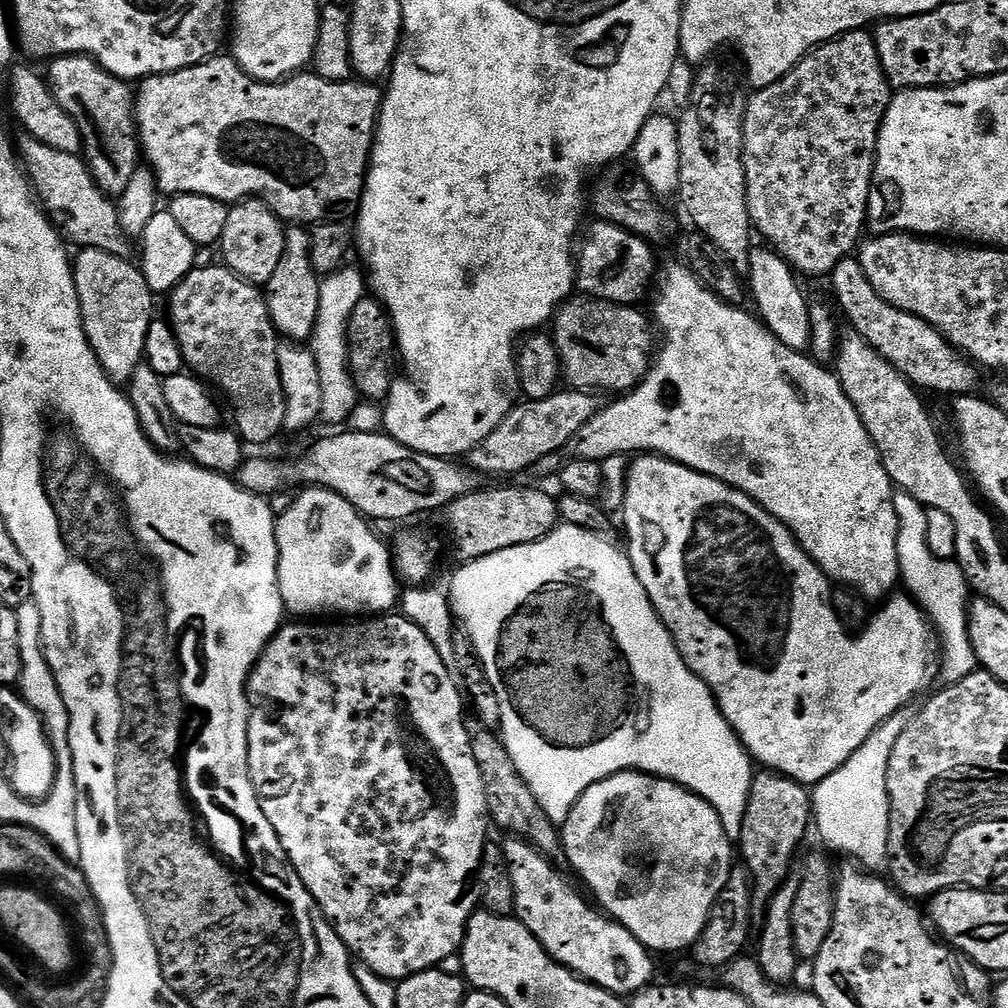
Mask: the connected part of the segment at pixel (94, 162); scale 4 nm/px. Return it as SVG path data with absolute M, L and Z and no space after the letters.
M57 56L46 71L46 79L52 89L58 106L62 106L65 116L72 117L80 127L82 156L92 171L97 186L109 198L119 198L130 186L136 169L142 160L142 149L138 143L138 129L134 119L134 92L129 81L119 80L101 68L91 56Z

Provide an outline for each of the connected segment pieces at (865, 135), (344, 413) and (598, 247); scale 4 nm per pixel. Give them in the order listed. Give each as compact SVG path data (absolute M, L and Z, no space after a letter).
M868 30L847 32L826 44L813 48L804 59L788 71L778 82L753 91L748 105L743 105L744 113L744 177L746 178L746 194L748 195L748 213L752 219L753 229L765 236L767 243L785 262L792 265L797 273L805 272L808 276L827 277L843 260L853 255L854 249L861 243L868 218L868 199L872 185L872 167L876 164L876 143L880 133L880 124L888 109L890 85L884 74L884 67L878 58L876 41L873 33Z
M345 266L333 276L323 277L320 285L320 301L318 302L318 318L308 341L308 348L318 365L318 376L321 379L322 410L321 421L341 427L355 410L360 395L353 386L352 376L348 370L348 319L354 314L354 306L366 296L366 276L359 267Z
M597 219L593 223L588 233L586 228L578 244L578 255L575 257L576 288L583 295L593 296L596 300L639 305L639 300L647 294L651 284L653 287L658 276L656 256L652 253L653 245L610 221Z

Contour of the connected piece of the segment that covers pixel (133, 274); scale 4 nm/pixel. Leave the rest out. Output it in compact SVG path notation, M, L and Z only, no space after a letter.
M85 248L77 253L77 256L76 253L74 256L74 275L86 338L102 366L104 375L117 386L127 385L132 379L134 370L144 358L146 330L150 330L154 319L154 313L152 313L154 293L148 287L143 271L137 265L135 268L132 260L123 260L97 248Z

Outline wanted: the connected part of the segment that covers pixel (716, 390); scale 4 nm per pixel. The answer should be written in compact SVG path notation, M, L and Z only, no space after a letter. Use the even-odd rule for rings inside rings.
M677 262L663 276L664 273L658 280L660 293L656 296L654 324L659 335L661 337L664 335L664 345L662 343L659 345L654 356L654 363L648 369L648 375L636 388L613 399L616 401L609 408L608 405L601 407L600 413L594 418L590 418L590 422L586 422L586 426L582 426L582 430L578 430L578 434L574 434L574 438L570 438L566 449L567 455L574 460L602 462L611 456L627 457L628 452L632 452L631 454L663 456L664 459L672 460L676 464L684 464L687 468L693 468L696 472L712 476L716 480L722 481L723 484L730 485L731 488L745 492L755 504L759 504L775 520L781 520L792 531L805 554L823 570L829 581L840 586L851 586L869 602L883 601L889 594L895 593L896 584L898 586L901 583L901 576L898 550L896 549L899 522L892 505L894 485L891 478L888 477L888 471L884 468L880 451L874 446L858 410L852 405L850 398L846 398L840 381L835 378L824 380L824 372L819 368L820 364L815 359L807 360L807 355L789 352L788 347L779 344L751 311L749 311L750 313L743 312L745 310L743 307L719 300L683 263Z

